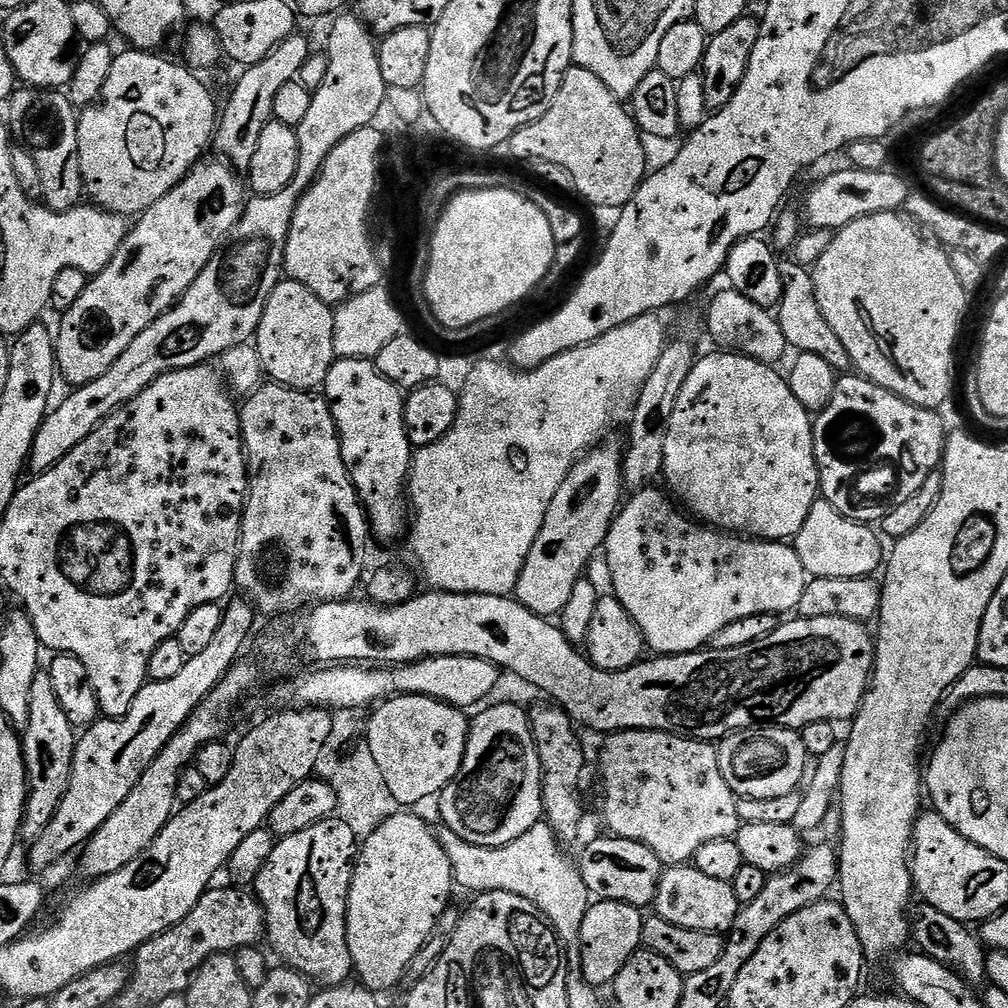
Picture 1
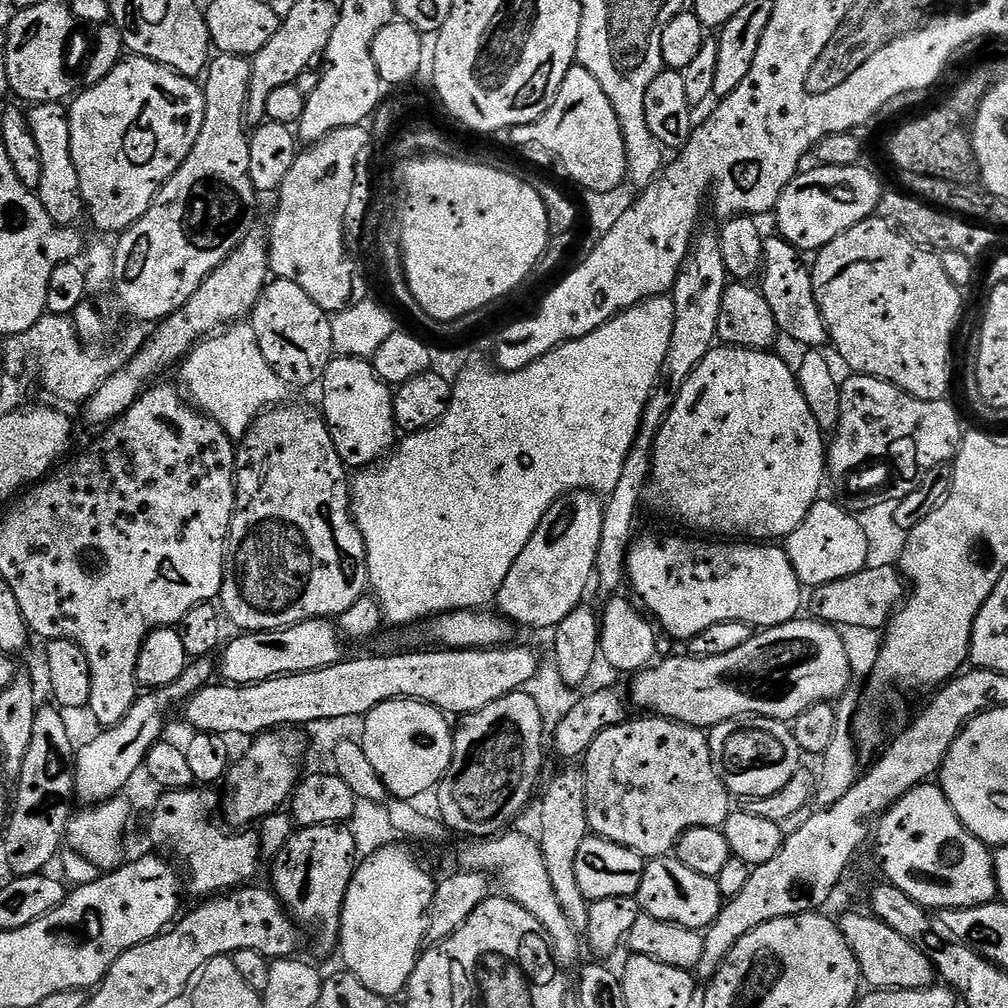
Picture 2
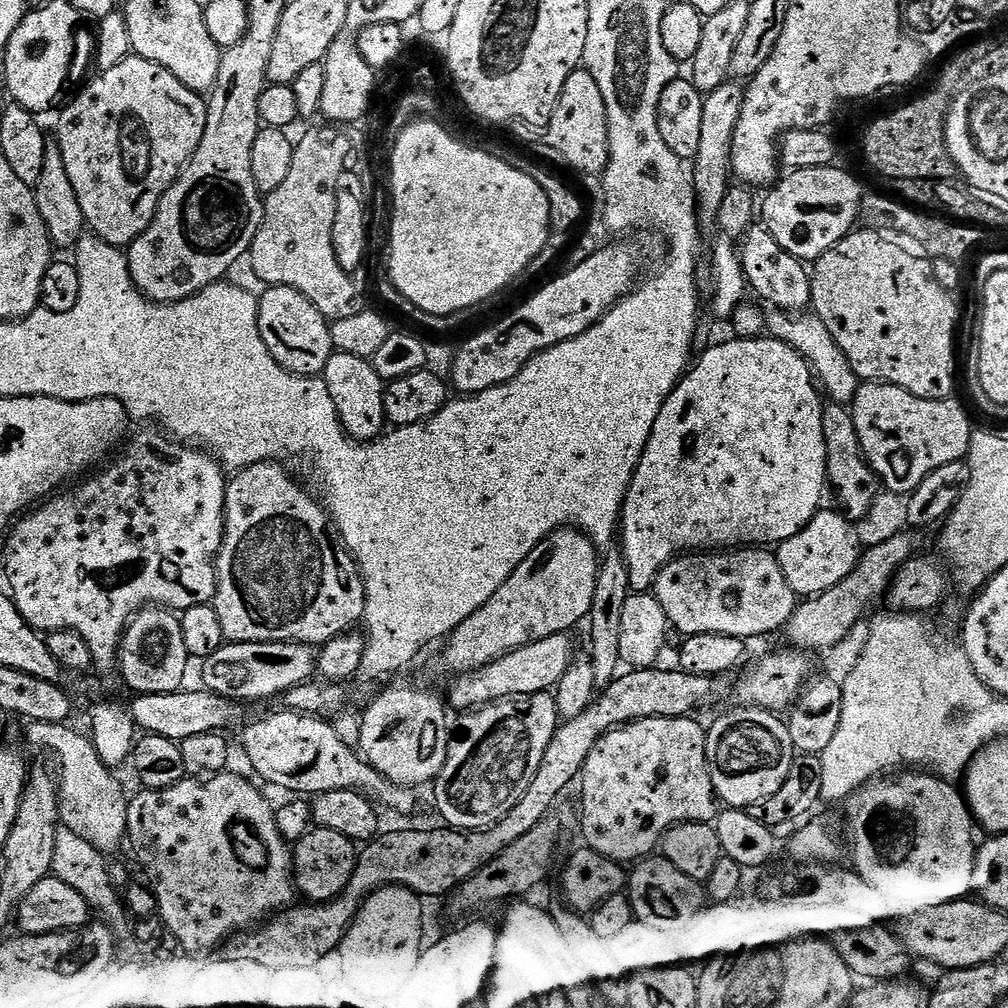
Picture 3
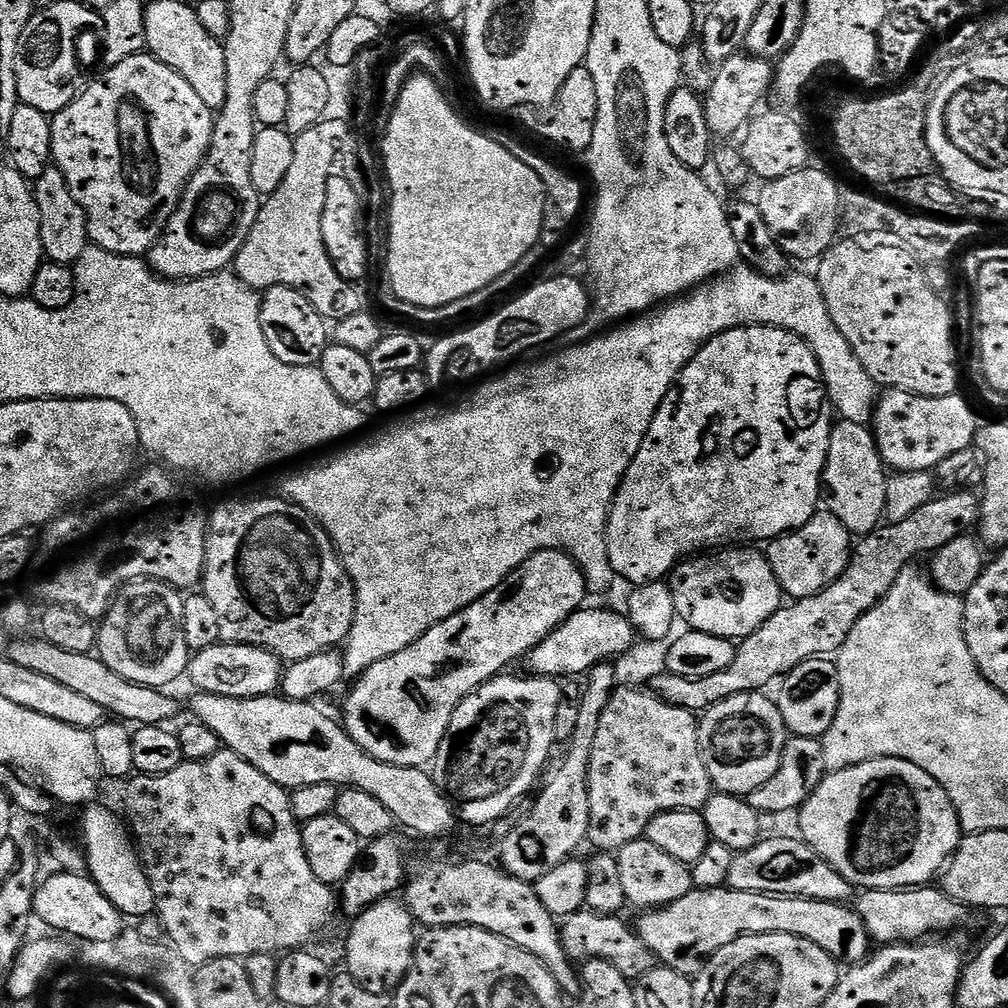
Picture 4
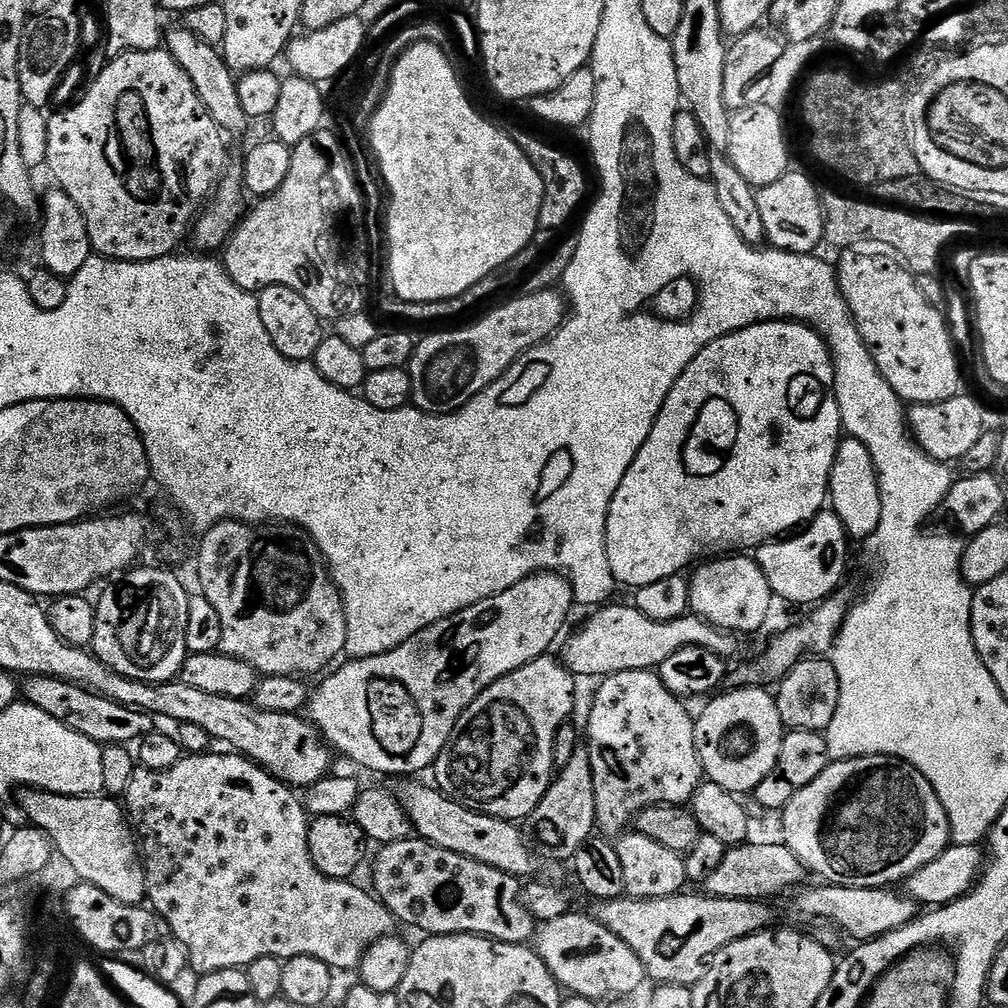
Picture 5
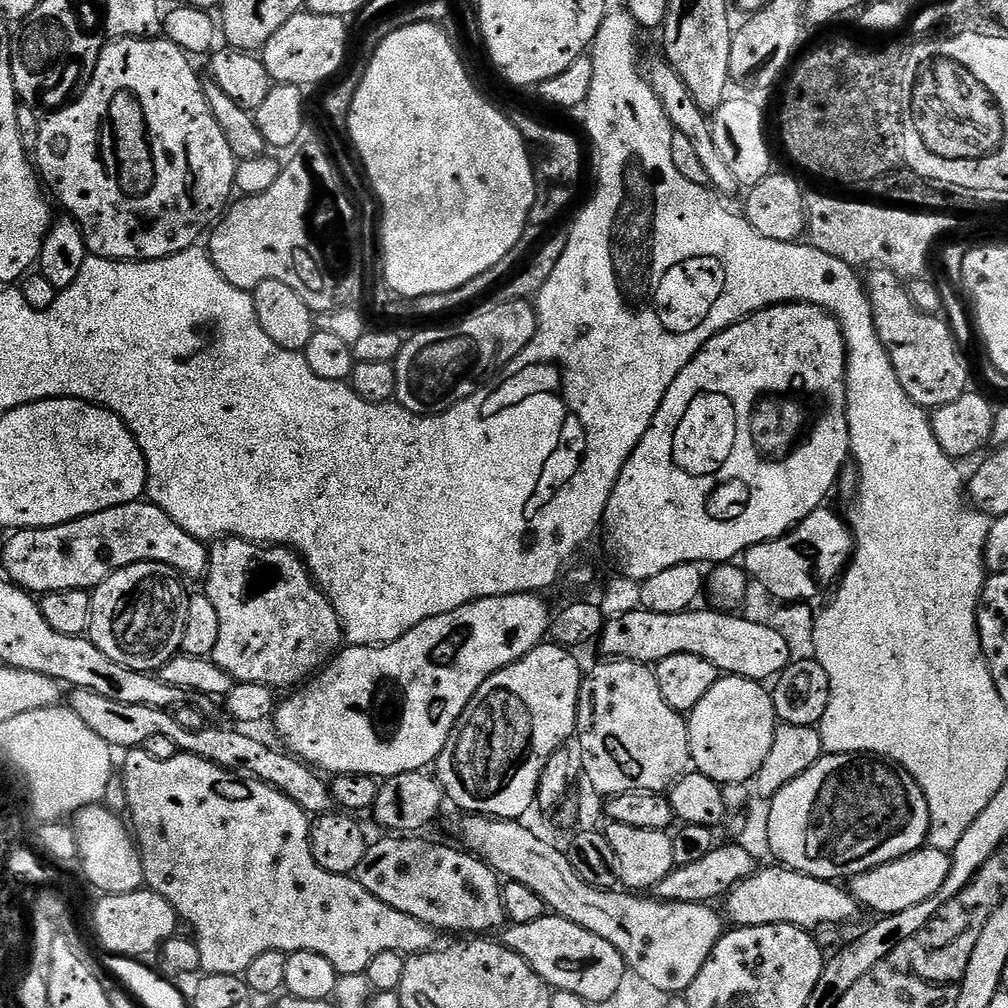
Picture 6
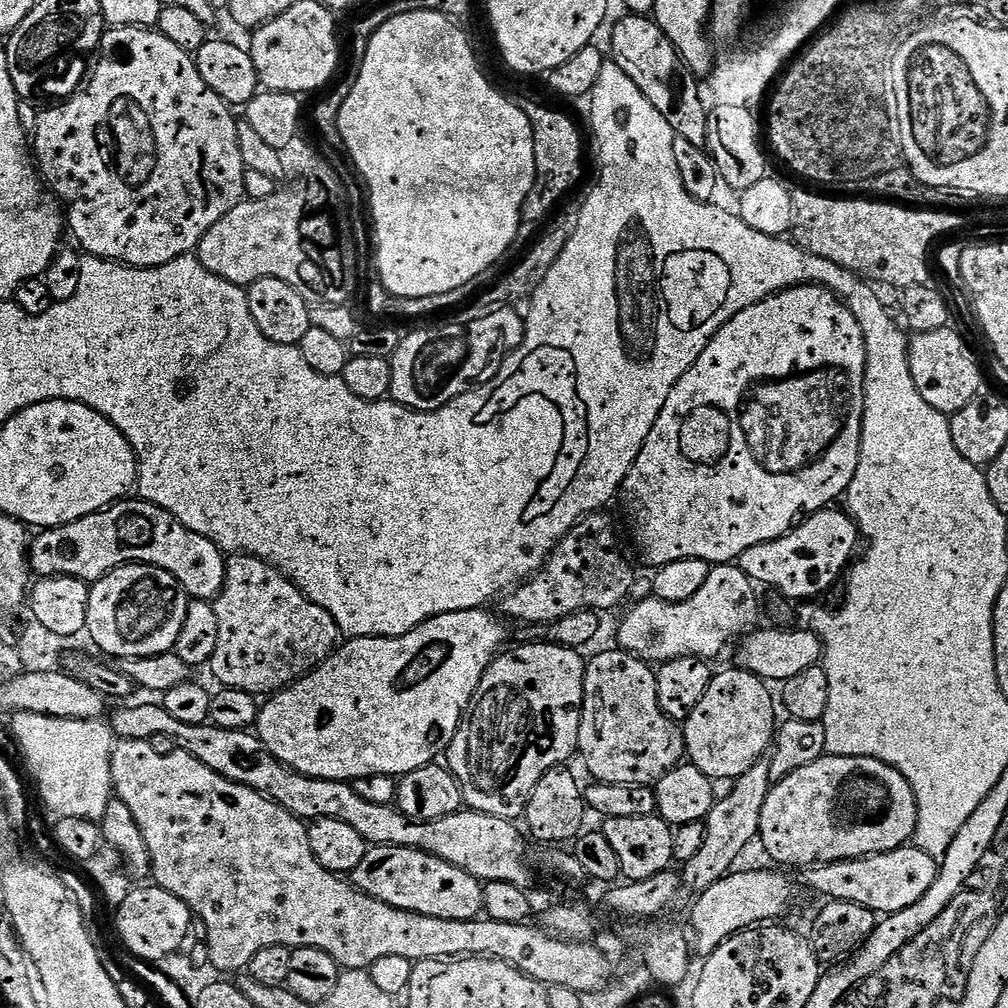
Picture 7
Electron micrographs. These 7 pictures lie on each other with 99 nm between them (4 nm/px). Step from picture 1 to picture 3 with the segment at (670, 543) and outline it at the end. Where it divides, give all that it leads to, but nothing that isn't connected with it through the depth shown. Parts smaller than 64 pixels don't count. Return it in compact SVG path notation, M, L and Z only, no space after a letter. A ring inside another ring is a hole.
M760 546L712 550L707 554L681 554L665 564L664 569L656 575L654 594L662 610L666 610L669 625L675 631L677 628L684 638L715 632L741 638L768 636L787 625L798 603L798 597L790 590L790 582L786 582L786 574L782 574L782 566L778 566L775 555Z

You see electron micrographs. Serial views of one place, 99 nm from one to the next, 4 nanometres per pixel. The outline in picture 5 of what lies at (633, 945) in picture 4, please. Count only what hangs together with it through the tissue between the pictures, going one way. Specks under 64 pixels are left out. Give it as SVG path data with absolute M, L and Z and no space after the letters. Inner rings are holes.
M569 910L562 918L543 921L534 937L534 947L561 989L574 996L597 1002L611 996L628 998L646 980L638 954L592 914L583 916L576 910Z

